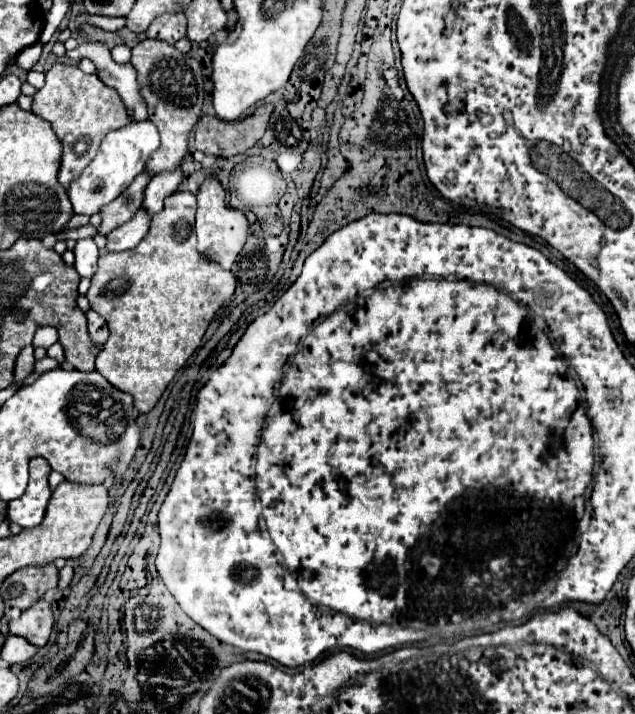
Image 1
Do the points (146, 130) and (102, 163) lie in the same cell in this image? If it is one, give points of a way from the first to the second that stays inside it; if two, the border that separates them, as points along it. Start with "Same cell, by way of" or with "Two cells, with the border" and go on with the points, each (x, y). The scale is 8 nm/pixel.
Same cell, by way of (121, 140), (115, 153), (104, 167)

